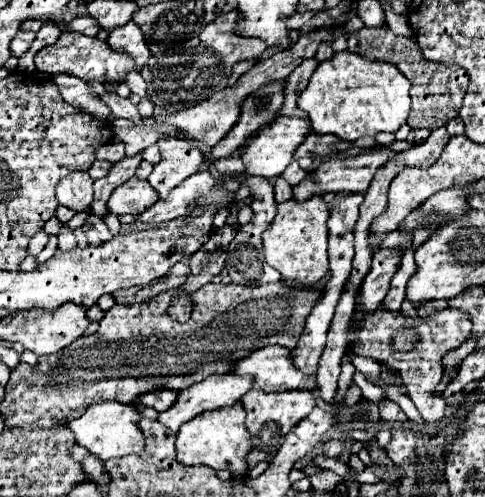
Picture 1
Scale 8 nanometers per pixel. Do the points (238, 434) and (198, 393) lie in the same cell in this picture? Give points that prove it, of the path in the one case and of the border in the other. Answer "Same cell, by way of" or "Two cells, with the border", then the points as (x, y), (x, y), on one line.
Two cells, with the border (176, 434), (184, 423), (191, 421), (194, 417), (196, 417), (196, 415), (199, 415), (203, 412), (221, 409), (222, 407), (229, 407), (239, 402)

